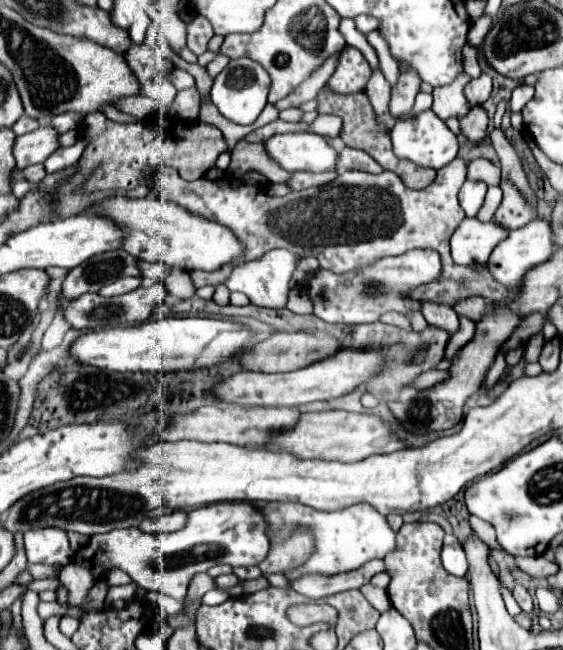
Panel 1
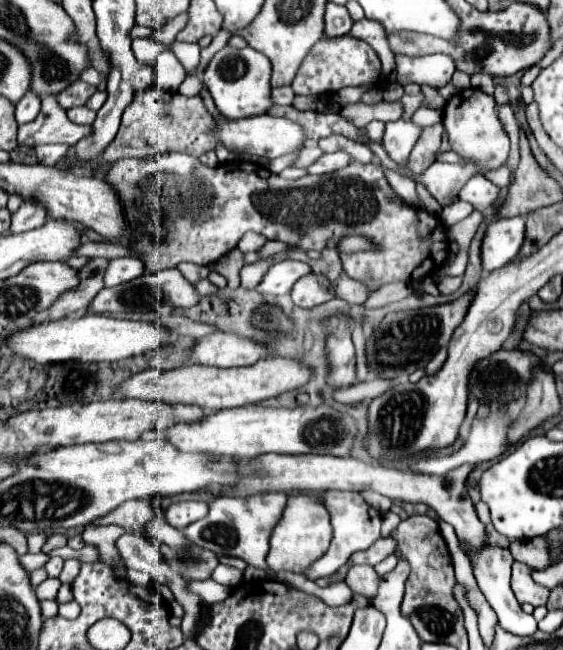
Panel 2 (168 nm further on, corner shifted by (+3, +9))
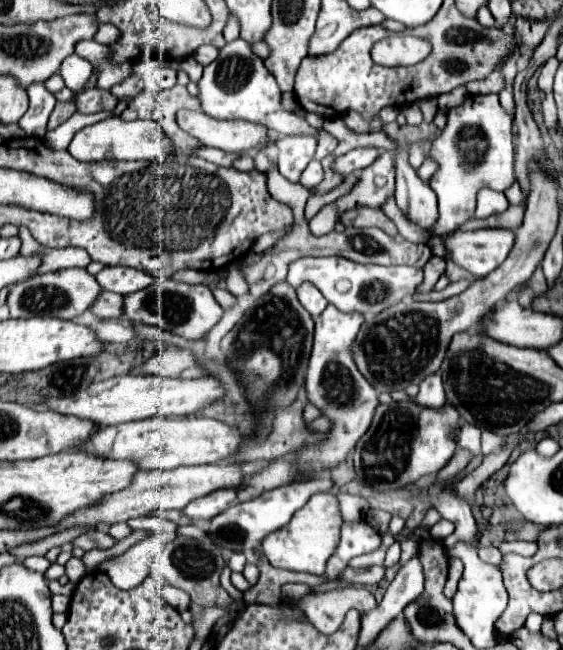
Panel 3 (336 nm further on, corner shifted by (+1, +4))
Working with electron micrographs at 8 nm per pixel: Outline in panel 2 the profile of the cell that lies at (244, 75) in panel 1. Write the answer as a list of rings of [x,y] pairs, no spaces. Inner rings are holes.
[[[223,47],[207,65],[203,73],[203,83],[207,85],[217,109],[227,117],[227,119],[243,119],[243,117],[255,117],[265,113],[273,103],[271,103],[271,63],[269,59],[251,49],[233,49],[233,47]]]

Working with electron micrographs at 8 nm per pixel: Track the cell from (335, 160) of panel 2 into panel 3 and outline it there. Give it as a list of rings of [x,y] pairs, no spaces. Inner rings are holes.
[[[355,148],[355,150],[347,152],[345,156],[339,156],[333,166],[341,174],[355,174],[355,172],[367,168],[369,164],[373,164],[379,154],[381,154],[379,148]]]

